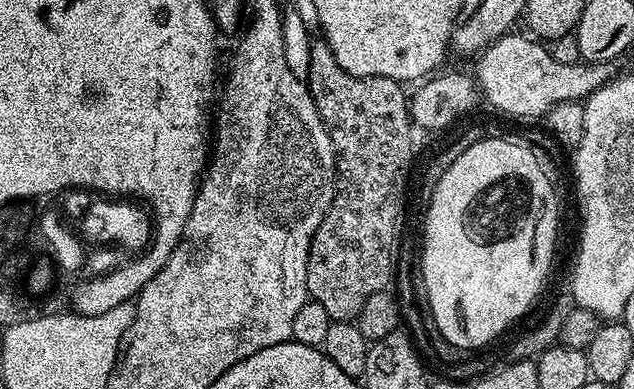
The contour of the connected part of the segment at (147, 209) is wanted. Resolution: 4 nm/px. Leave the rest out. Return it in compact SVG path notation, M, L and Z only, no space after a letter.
M136 192L134 196L126 194L122 200L104 200L78 224L82 232L80 248L92 248L98 270L94 270L94 279L112 276L117 269L131 271L143 268L147 258L159 247L162 236L158 230L152 230L148 214L154 210L154 201L149 195Z

